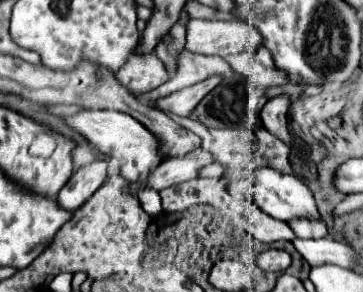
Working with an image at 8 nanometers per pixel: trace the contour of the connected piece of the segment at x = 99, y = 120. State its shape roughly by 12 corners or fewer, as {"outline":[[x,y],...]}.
{"outline":[[114,109],[66,119],[100,153],[120,161],[148,215],[162,211],[146,185],[164,155],[160,139]]}

